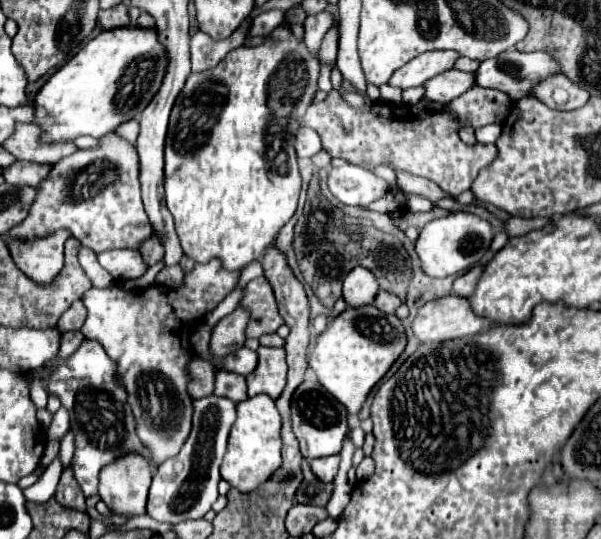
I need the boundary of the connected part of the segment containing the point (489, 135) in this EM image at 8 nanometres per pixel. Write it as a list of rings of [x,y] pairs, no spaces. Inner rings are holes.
[[[487,124],[487,126],[481,126],[481,128],[475,130],[475,136],[477,136],[479,144],[495,144],[499,134],[501,134],[499,124]]]

